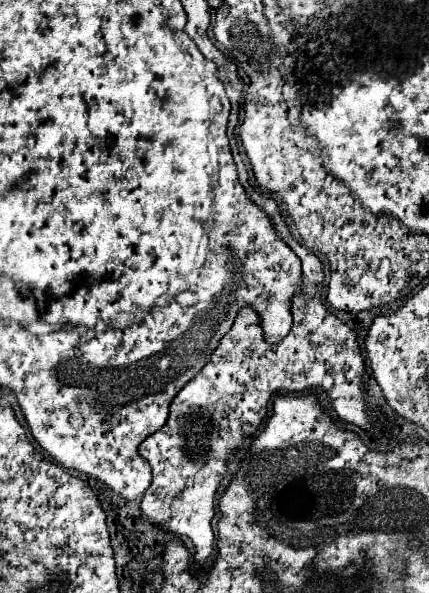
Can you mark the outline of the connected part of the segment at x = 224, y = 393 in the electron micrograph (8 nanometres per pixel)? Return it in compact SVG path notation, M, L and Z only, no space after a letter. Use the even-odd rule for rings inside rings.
M288 237L286 245L302 261L304 289L292 299L292 329L284 343L272 347L262 339L262 329L254 309L242 309L230 329L219 342L212 359L198 377L192 379L172 401L168 421L138 447L152 467L152 485L144 493L140 511L142 521L162 525L178 537L188 537L194 545L194 561L204 565L212 555L214 533L210 521L214 517L214 497L228 475L228 457L232 457L244 437L256 433L264 419L266 405L272 395L298 393L320 387L330 399L336 417L372 433L372 421L364 393L364 357L356 343L356 333L348 329L322 299L322 263L306 247ZM222 411L220 421L210 413Z

